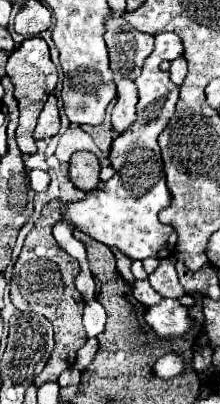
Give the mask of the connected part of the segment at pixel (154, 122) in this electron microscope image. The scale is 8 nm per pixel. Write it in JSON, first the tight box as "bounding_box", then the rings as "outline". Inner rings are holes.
{"bounding_box":[54,32,182,266],"outline":[[[164,32],[156,36],[156,46],[146,58],[141,75],[135,80],[138,89],[136,122],[128,132],[122,132],[114,138],[110,148],[110,166],[118,170],[102,188],[96,188],[86,194],[84,200],[68,202],[64,206],[60,222],[54,226],[54,238],[62,250],[70,254],[70,234],[72,234],[72,256],[80,266],[88,266],[84,244],[74,238],[74,230],[80,230],[94,240],[122,250],[134,260],[146,258],[170,258],[176,246],[176,230],[164,226],[158,220],[158,212],[170,204],[170,192],[166,188],[166,176],[160,158],[158,134],[166,128],[168,120],[174,114],[178,102],[178,86],[170,80],[168,72],[162,72],[160,63],[182,56],[182,42],[176,34]],[[134,150],[134,152],[130,152]],[[130,152],[130,156],[128,156]],[[124,162],[124,164],[122,164]]]}

